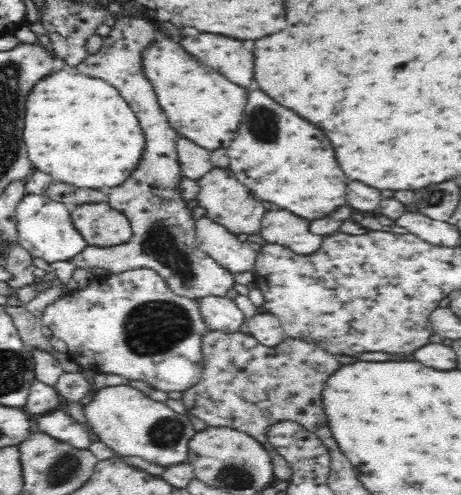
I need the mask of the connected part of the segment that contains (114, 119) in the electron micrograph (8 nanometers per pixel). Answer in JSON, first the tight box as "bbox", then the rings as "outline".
{"bbox":[26,67,146,189],"outline":[[[57,67],[53,72],[56,75],[50,75],[42,79],[42,83],[38,83],[34,87],[34,91],[30,93],[30,99],[26,103],[26,145],[28,145],[28,155],[30,155],[30,161],[36,169],[48,173],[54,181],[64,181],[64,183],[70,183],[70,185],[76,185],[76,187],[82,187],[82,189],[108,189],[108,187],[118,187],[122,185],[126,179],[132,177],[132,173],[140,167],[142,159],[144,159],[144,153],[146,153],[146,139],[144,139],[144,131],[134,115],[134,111],[128,107],[128,103],[124,101],[124,97],[118,93],[118,89],[113,85],[110,85],[105,79],[96,77],[86,77],[86,75],[80,75],[74,67]]]}

